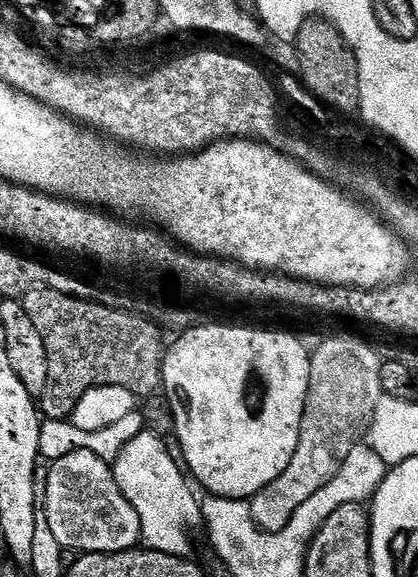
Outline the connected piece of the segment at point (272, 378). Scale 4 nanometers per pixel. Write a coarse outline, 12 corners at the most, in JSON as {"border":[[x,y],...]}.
{"border":[[202,324],[163,355],[190,477],[250,500],[301,436],[311,354]]}

